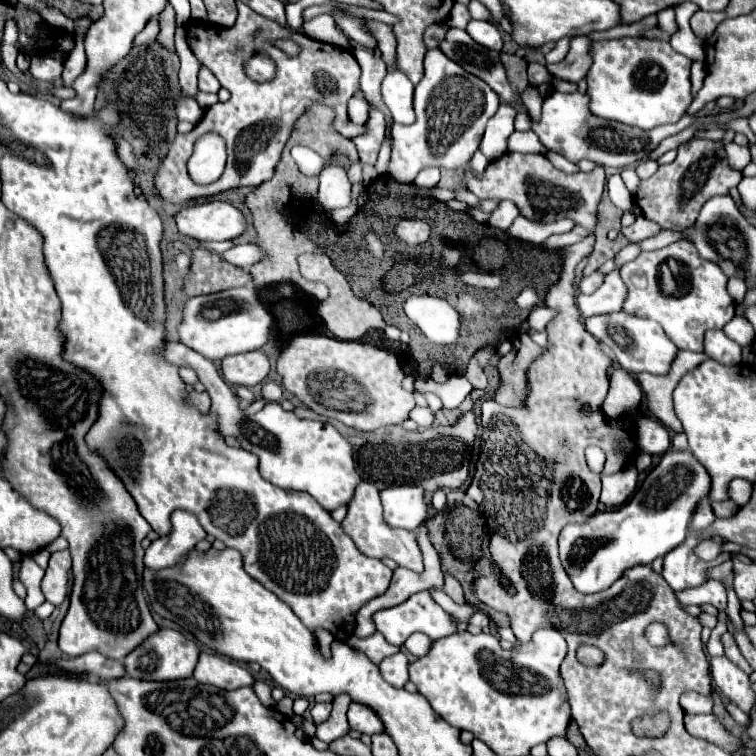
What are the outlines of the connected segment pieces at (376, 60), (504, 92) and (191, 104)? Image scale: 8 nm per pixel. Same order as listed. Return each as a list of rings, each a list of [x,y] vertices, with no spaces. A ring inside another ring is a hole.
[[[354,48],[352,51],[355,59],[362,67],[362,77],[360,77],[360,87],[362,93],[366,97],[366,101],[370,105],[374,105],[376,109],[380,109],[384,113],[386,119],[386,131],[388,131],[388,141],[392,145],[392,135],[390,135],[390,127],[392,127],[392,115],[388,113],[382,97],[380,97],[380,83],[386,75],[386,65],[381,57],[376,57],[371,49],[368,52],[365,48]]]
[[[448,29],[446,39],[440,43],[440,49],[444,55],[448,55],[452,61],[462,65],[472,75],[486,81],[494,93],[498,93],[500,101],[508,105],[522,105],[522,99],[512,93],[506,69],[500,61],[500,53],[492,49],[484,49],[480,43],[472,41],[466,31],[462,29]]]
[[[182,93],[176,95],[176,103],[174,103],[174,111],[176,111],[176,119],[178,121],[188,121],[197,124],[200,117],[204,115],[204,109],[198,104],[198,95],[195,99],[184,97]]]

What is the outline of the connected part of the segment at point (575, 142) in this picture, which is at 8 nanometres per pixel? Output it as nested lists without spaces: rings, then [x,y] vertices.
[[[552,91],[550,95],[546,95],[542,103],[540,119],[538,121],[532,119],[530,129],[540,137],[542,145],[548,151],[556,151],[564,155],[568,161],[578,163],[580,159],[590,159],[602,167],[628,167],[628,165],[644,161],[648,153],[652,153],[660,145],[662,139],[680,133],[692,123],[700,123],[700,117],[684,115],[674,125],[660,125],[650,131],[644,131],[644,129],[628,127],[624,123],[616,123],[616,121],[608,121],[608,119],[600,119],[592,115],[588,109],[588,93],[576,91],[566,95],[560,91]]]

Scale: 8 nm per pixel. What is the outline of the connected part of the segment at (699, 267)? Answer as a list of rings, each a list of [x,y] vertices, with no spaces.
[[[676,241],[658,251],[642,251],[634,261],[620,267],[620,275],[622,281],[628,285],[628,299],[624,303],[624,311],[658,321],[664,327],[666,335],[676,341],[680,349],[704,351],[704,333],[708,329],[722,329],[734,317],[736,305],[726,291],[728,277],[724,277],[722,269],[716,263],[704,261],[690,241]]]

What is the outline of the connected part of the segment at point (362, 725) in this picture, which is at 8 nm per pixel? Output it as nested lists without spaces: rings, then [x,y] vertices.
[[[350,703],[348,709],[348,723],[352,729],[366,733],[366,735],[374,735],[374,733],[382,733],[384,725],[380,721],[380,717],[376,717],[372,713],[372,709],[368,709],[368,705],[360,705],[360,703]]]

